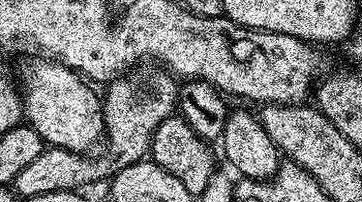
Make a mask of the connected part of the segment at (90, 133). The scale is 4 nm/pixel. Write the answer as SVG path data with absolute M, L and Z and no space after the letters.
M35 56L23 66L23 86L21 82L21 97L23 99L23 117L26 125L40 134L48 147L60 146L62 150L71 150L75 154L87 154L94 151L95 145L100 145L104 137L103 104L100 95L95 95L96 87L84 78L78 70L71 70L63 62L57 62L50 56Z

